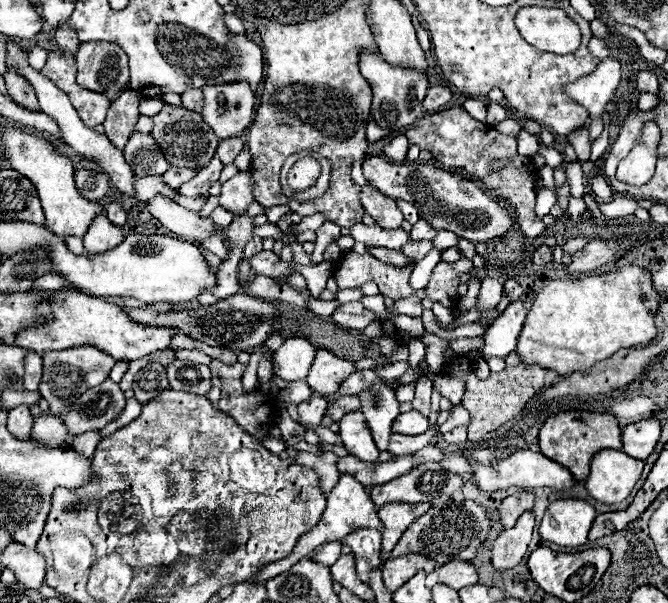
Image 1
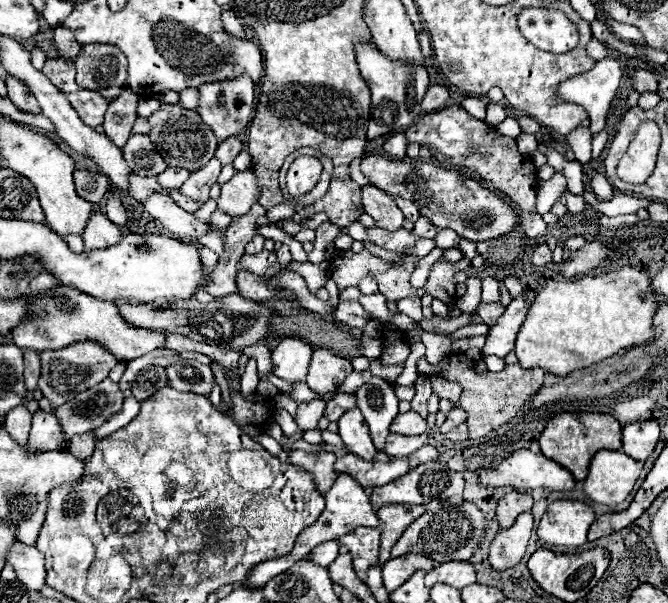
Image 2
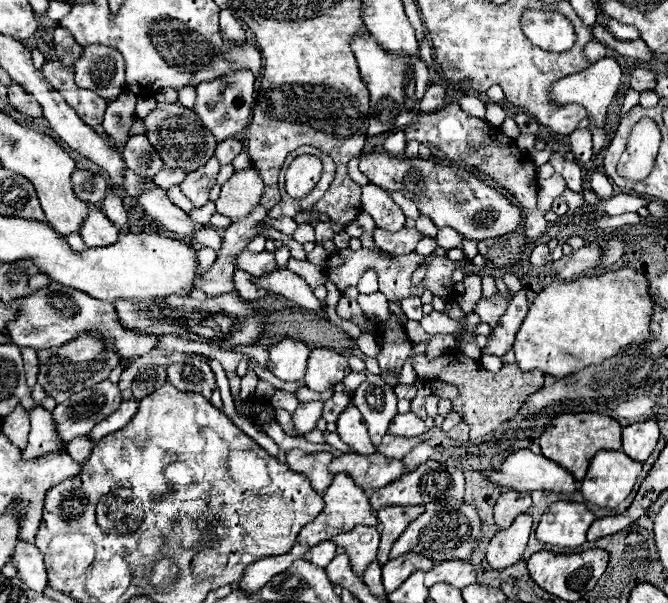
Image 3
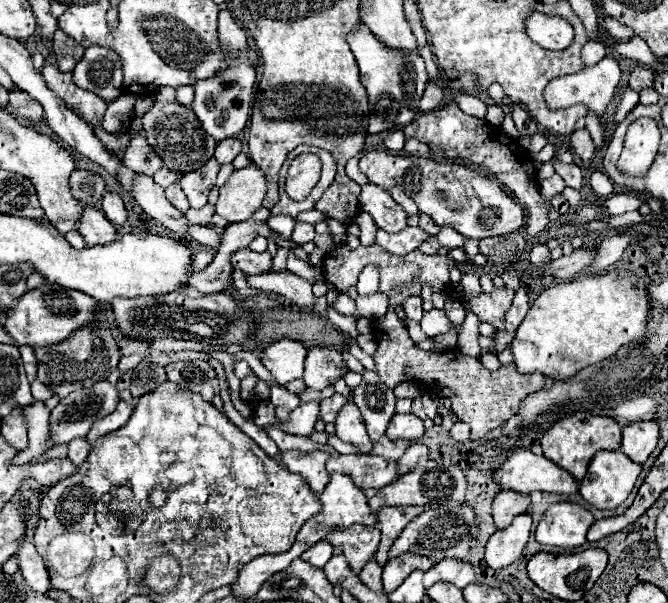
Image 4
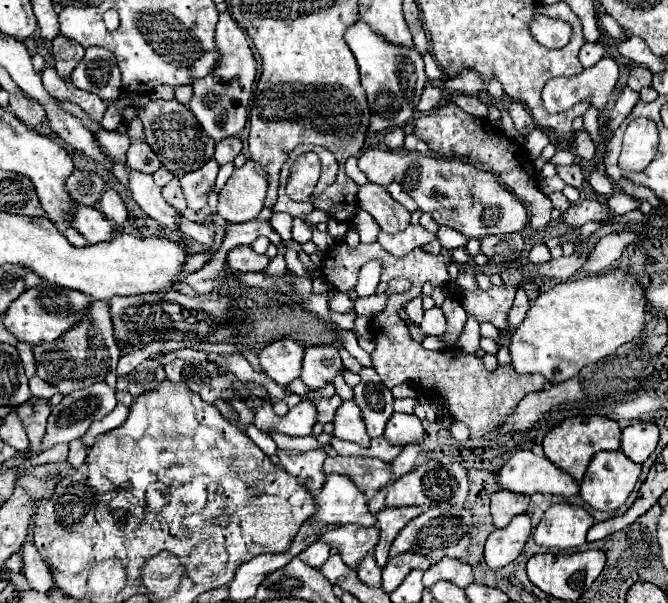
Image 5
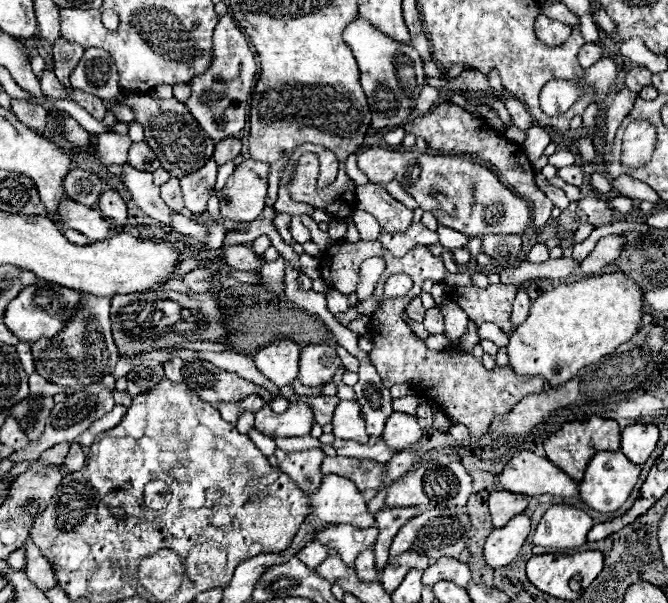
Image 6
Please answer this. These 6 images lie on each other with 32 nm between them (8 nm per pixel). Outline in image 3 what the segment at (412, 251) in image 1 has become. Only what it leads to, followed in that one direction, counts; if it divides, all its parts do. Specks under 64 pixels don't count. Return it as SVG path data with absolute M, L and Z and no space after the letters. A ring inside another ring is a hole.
M424 238L417 244L415 252L423 256L428 256L431 255L437 247L438 244L434 238Z

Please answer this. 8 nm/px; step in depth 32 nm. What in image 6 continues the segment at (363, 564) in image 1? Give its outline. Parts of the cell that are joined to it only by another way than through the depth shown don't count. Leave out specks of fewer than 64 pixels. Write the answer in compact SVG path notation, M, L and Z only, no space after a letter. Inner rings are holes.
M338 524L330 526L316 534L316 542L334 548L348 566L354 566L360 552L374 548L378 538L378 528L358 528L352 524Z

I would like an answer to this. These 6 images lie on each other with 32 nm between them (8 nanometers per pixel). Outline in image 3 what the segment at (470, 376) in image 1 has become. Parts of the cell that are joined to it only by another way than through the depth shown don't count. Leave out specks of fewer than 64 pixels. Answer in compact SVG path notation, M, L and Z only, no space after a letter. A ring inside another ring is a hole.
M458 352L440 356L434 362L430 362L424 354L420 354L414 358L414 370L416 370L418 378L424 378L424 380L438 378L442 382L456 384L460 388L460 394L452 402L452 406L454 406L454 410L458 410L464 416L464 422L470 426L470 440L478 440L478 438L494 432L500 424L514 418L518 414L518 410L522 408L522 404L526 402L526 398L530 394L534 394L536 390L540 390L544 384L542 370L524 374L518 368L518 364L513 363L505 364L500 372L494 374L488 370L480 370L480 364L476 360L462 356Z

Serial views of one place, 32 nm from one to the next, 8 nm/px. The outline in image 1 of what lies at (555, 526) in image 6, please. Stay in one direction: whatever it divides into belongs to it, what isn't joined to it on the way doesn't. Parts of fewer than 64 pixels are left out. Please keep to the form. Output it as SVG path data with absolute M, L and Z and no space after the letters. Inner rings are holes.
M580 498L554 500L546 508L540 536L558 546L580 546L588 542L588 532L596 520L596 508Z

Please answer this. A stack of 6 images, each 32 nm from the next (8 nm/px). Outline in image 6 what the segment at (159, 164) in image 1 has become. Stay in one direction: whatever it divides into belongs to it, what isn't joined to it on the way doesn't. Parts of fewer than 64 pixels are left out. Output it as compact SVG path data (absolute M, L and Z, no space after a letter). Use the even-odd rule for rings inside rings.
M134 142L128 150L128 164L142 172L154 172L160 168L156 154L150 150L146 142Z

